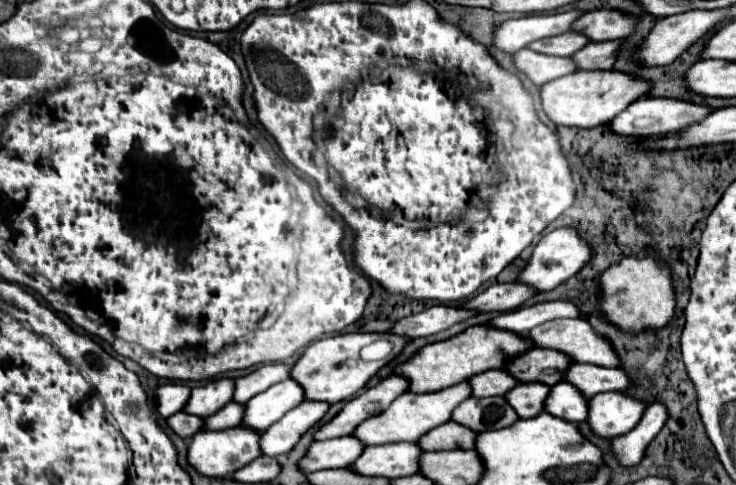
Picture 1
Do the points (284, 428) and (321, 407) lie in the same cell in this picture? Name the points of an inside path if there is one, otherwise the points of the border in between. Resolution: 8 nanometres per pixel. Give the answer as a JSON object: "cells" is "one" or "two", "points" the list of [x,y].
{"cells":"one","points":[[302,419]]}

